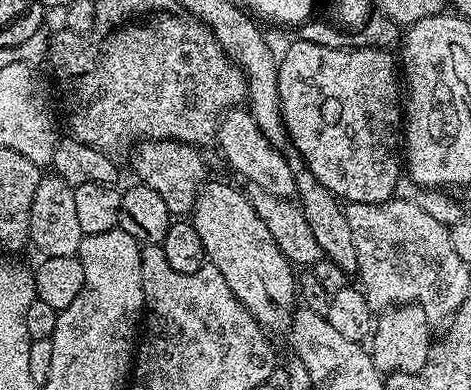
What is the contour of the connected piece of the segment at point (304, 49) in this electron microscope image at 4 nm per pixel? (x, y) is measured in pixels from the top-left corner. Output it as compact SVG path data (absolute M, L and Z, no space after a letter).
M299 39L293 42L278 61L278 99L292 146L300 152L314 179L318 179L318 183L322 183L322 187L330 190L337 199L367 205L381 205L384 201L393 200L396 185L402 180L402 77L398 72L397 58L395 61L387 48L339 49Z

